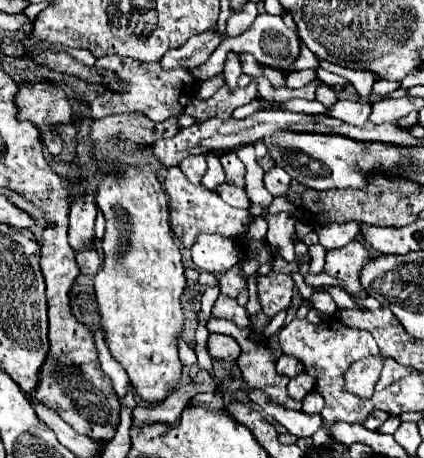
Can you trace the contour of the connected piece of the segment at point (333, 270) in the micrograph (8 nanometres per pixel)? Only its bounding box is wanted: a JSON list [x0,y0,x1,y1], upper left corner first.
[325,240,373,298]

